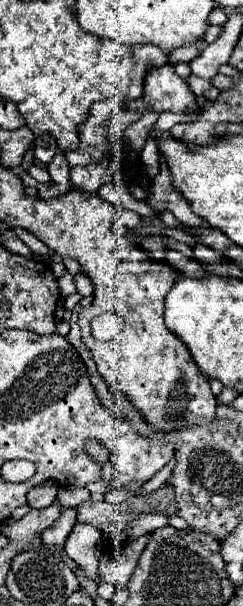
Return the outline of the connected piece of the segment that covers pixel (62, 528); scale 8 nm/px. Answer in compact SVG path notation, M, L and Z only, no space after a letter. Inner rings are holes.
M65 508L63 514L61 514L61 518L53 526L49 526L45 532L41 532L41 536L39 536L41 544L45 544L45 546L63 544L65 538L67 538L67 534L71 532L71 528L75 524L75 516L77 516L77 510Z

